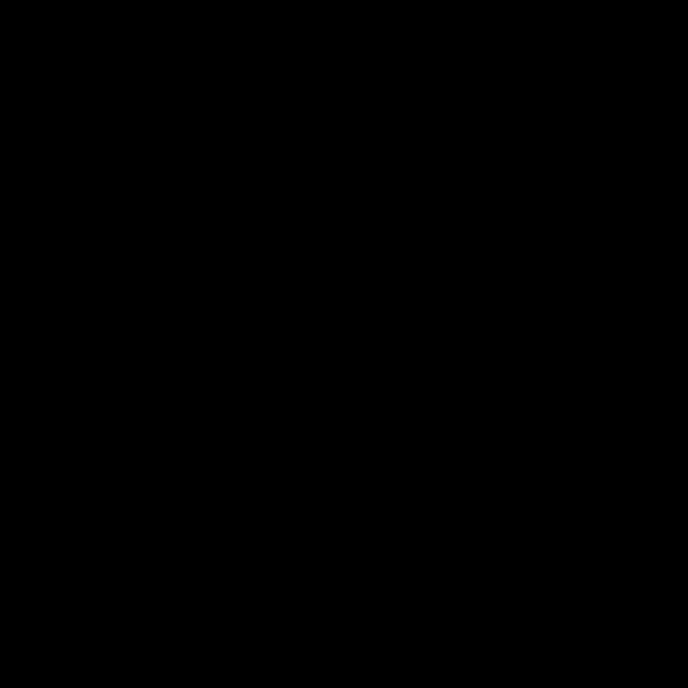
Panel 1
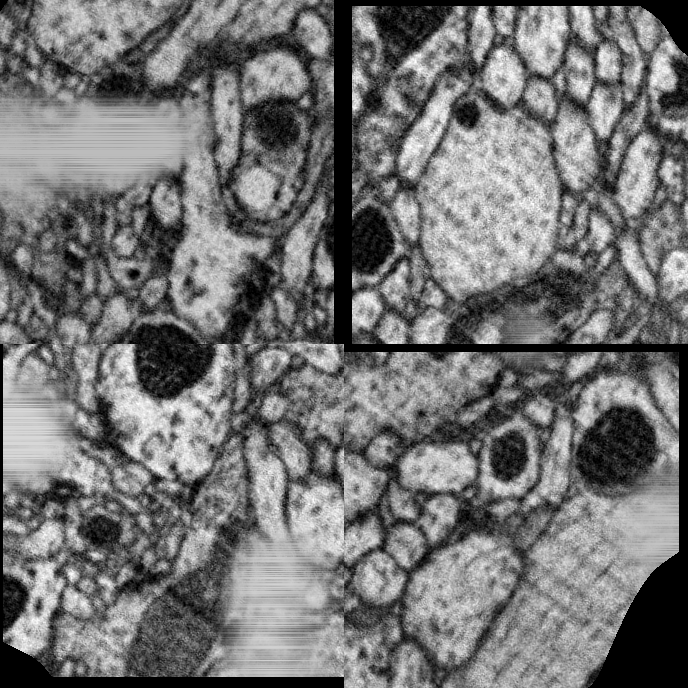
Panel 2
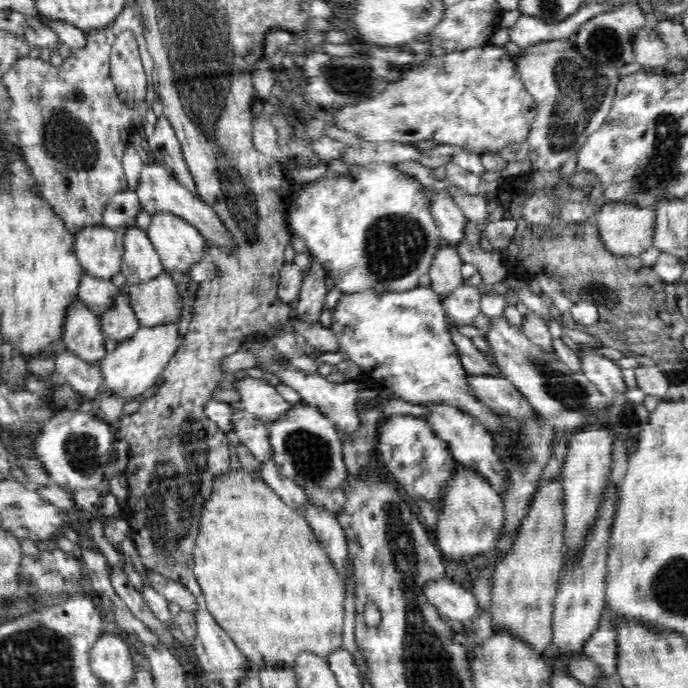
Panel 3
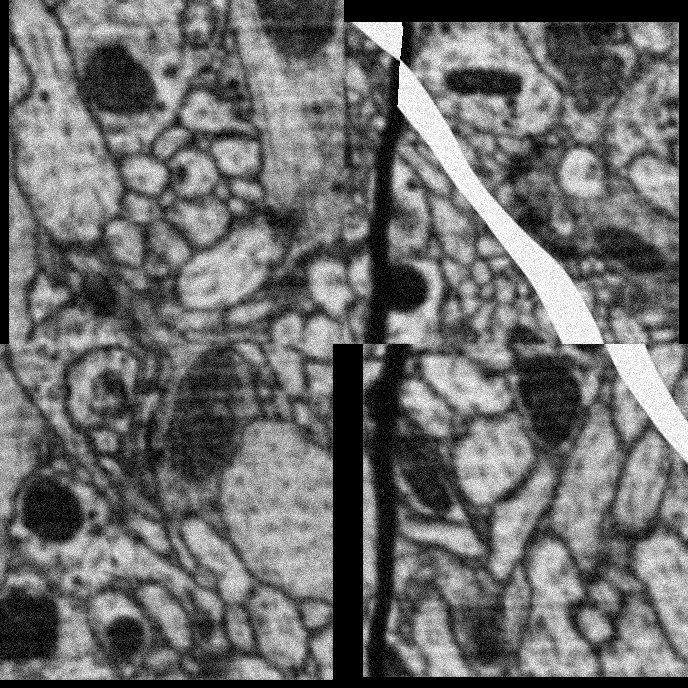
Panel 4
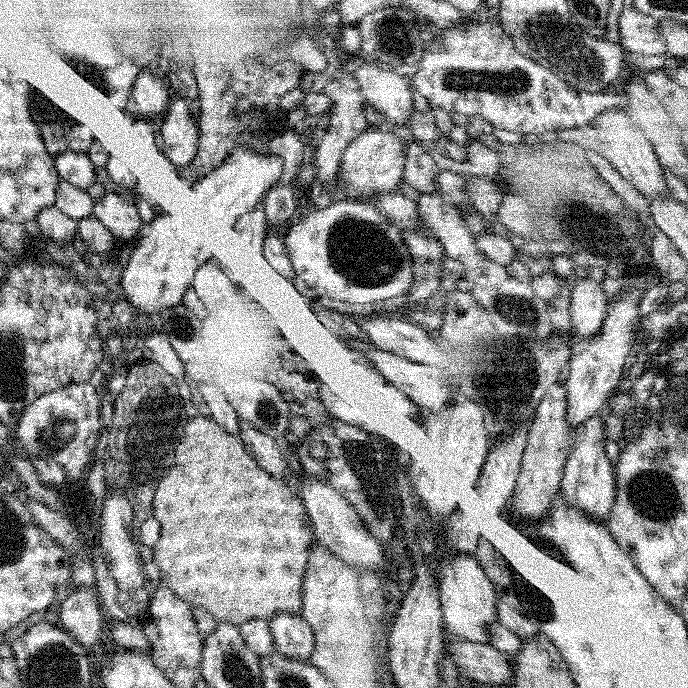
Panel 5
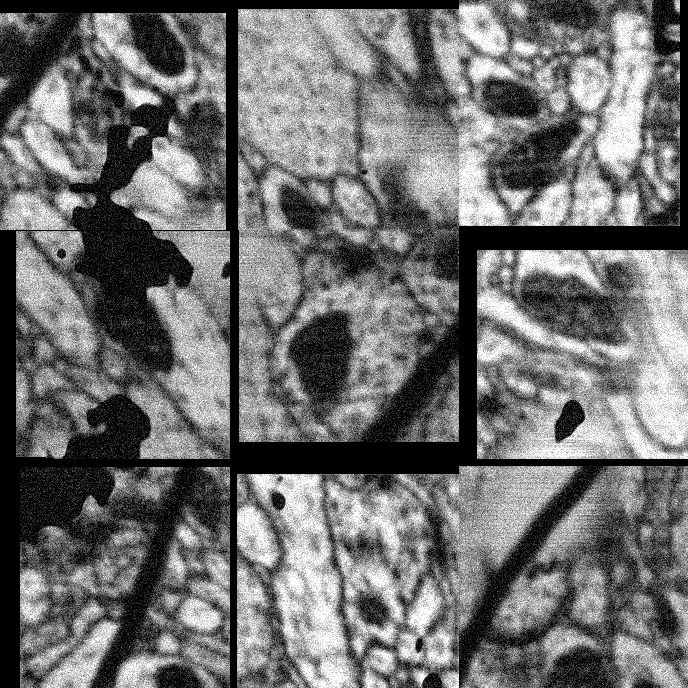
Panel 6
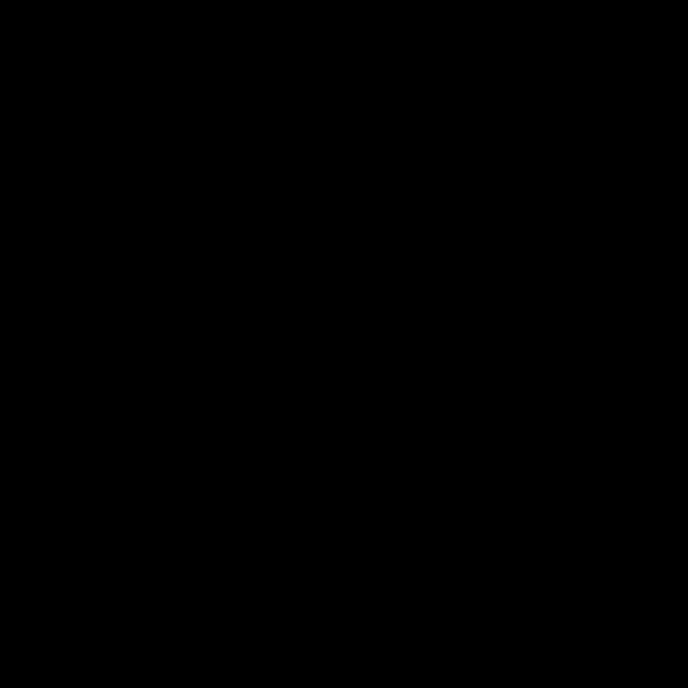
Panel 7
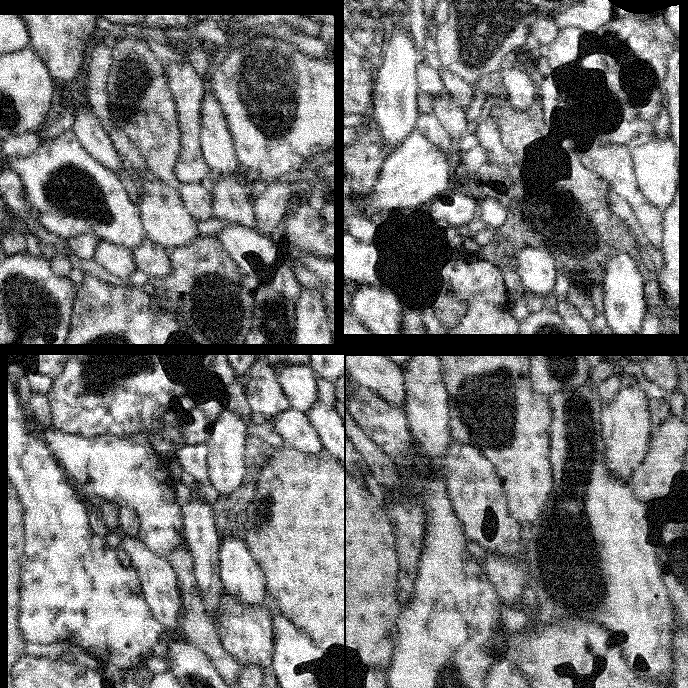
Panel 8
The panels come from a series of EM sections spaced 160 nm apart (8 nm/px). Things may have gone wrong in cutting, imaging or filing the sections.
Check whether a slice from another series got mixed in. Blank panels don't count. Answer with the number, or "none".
none

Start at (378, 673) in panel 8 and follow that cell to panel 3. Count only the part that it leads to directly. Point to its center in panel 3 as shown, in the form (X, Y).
(344, 665)

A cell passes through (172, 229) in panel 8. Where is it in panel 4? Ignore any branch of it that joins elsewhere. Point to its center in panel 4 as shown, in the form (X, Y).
(204, 221)

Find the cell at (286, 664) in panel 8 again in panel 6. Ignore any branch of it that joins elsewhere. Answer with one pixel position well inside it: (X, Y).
(294, 219)

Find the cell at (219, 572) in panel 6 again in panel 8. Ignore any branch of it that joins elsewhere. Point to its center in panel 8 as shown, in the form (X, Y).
(446, 109)

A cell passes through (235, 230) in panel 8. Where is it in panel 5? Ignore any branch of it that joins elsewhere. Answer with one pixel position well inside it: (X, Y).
(217, 293)

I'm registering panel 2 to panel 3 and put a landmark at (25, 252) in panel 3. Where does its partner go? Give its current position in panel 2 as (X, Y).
(441, 633)

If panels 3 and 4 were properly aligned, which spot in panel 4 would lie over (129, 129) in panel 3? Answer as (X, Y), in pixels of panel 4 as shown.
(194, 67)

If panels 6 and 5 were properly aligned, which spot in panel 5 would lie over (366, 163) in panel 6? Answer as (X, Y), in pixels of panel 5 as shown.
(300, 596)

